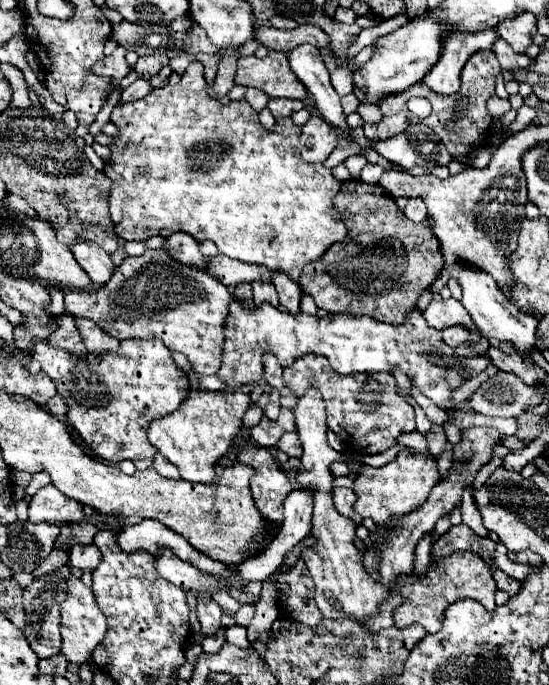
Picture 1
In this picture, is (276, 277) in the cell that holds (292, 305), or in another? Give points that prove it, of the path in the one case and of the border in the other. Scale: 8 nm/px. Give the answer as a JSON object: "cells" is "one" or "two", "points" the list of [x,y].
{"cells":"one","points":[[296,299]]}

